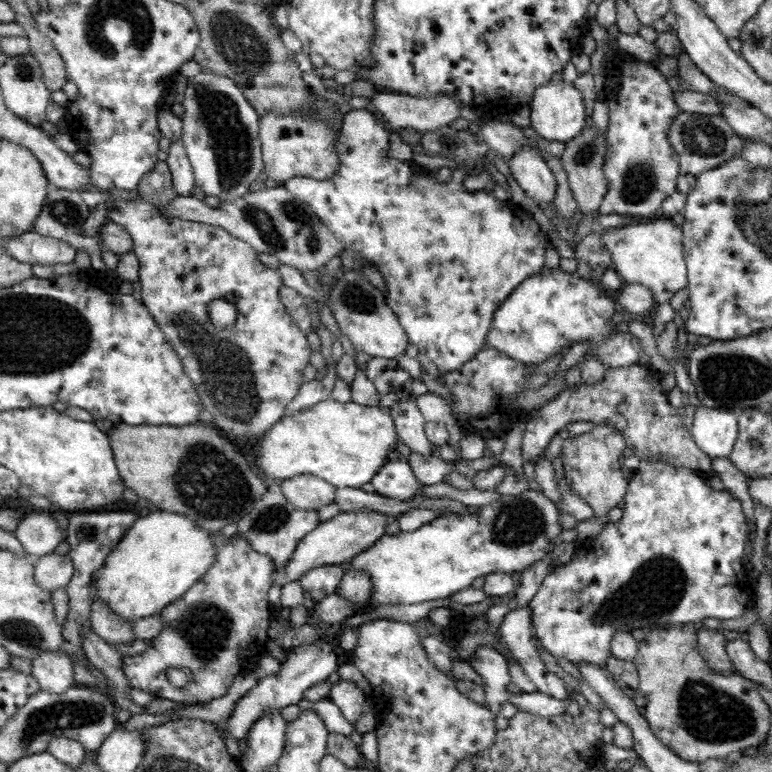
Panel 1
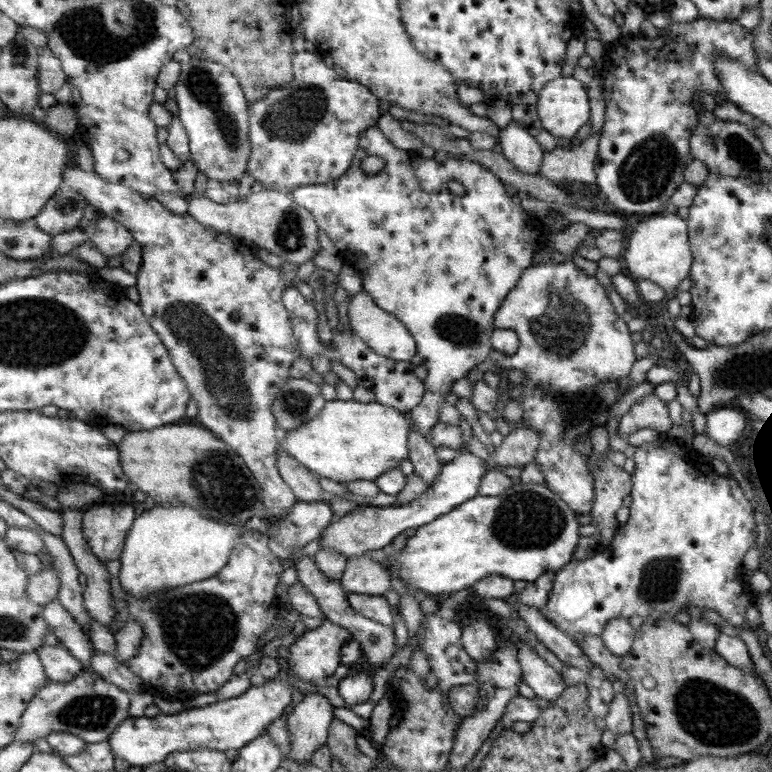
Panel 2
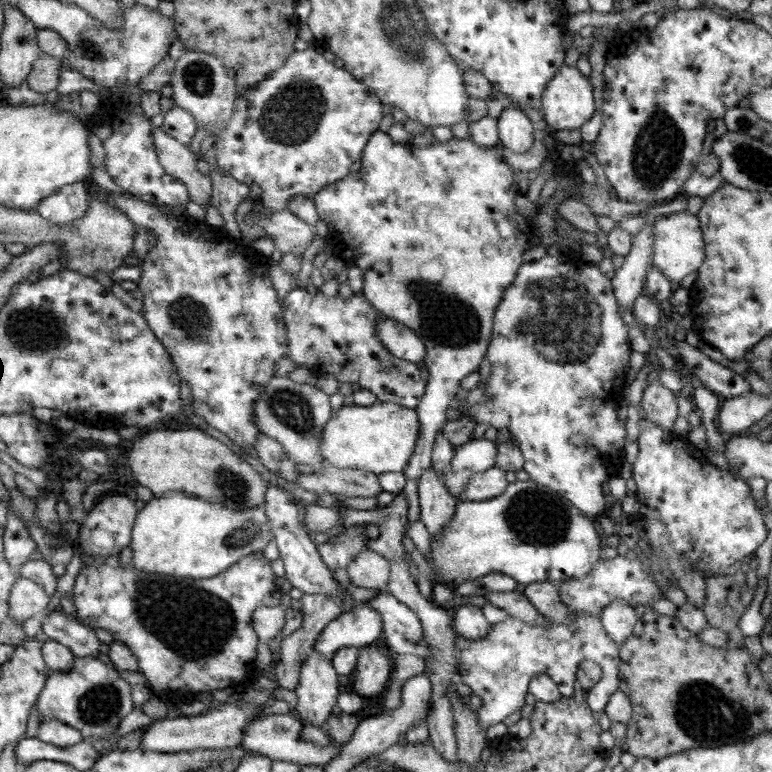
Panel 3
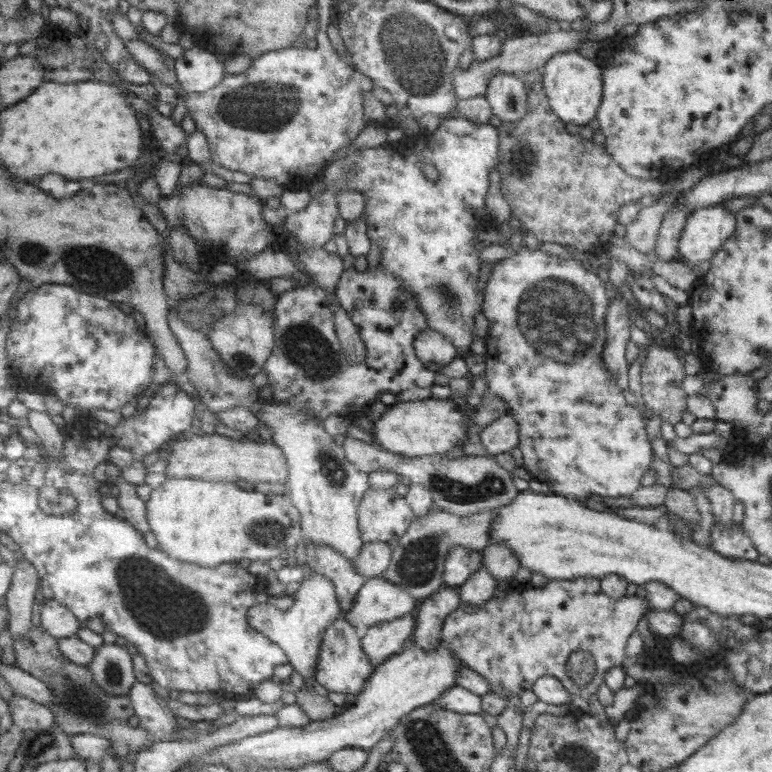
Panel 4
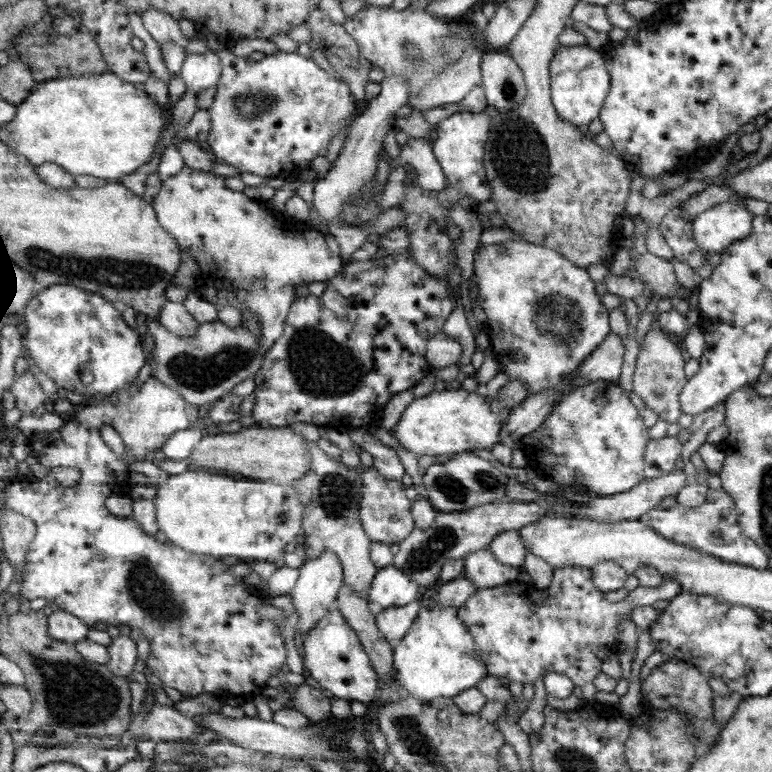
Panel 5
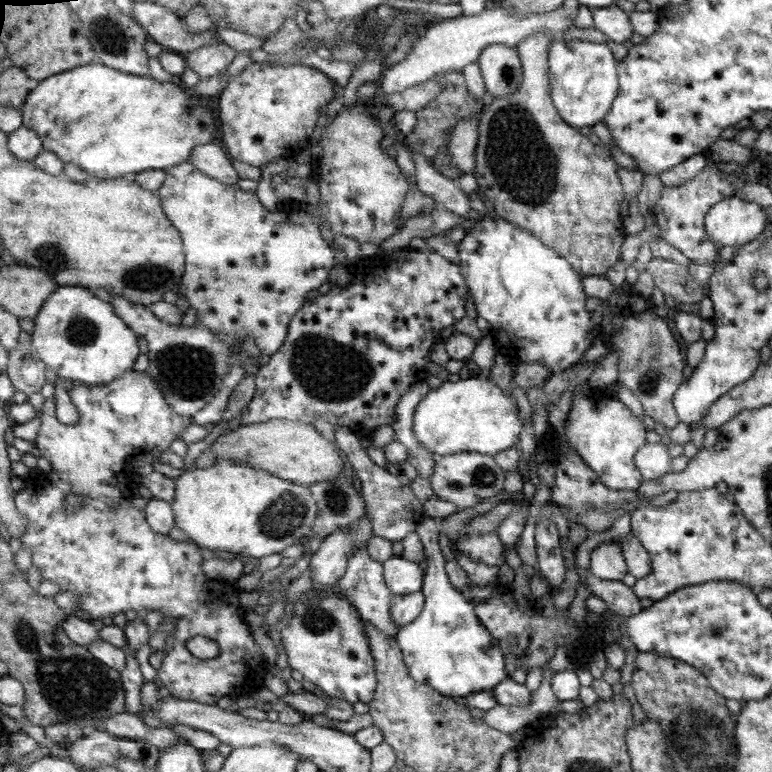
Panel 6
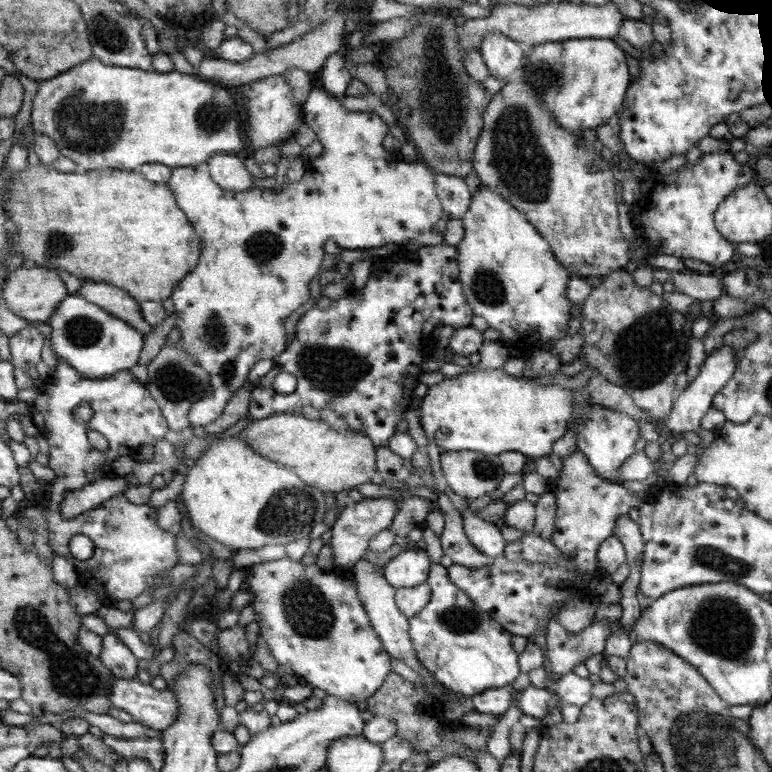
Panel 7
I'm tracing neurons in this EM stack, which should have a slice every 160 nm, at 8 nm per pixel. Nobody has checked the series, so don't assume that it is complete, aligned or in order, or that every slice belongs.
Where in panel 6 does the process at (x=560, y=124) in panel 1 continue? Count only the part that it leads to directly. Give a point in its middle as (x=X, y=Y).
(x=584, y=83)

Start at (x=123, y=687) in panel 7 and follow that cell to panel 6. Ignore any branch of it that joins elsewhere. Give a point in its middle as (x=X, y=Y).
(x=335, y=752)

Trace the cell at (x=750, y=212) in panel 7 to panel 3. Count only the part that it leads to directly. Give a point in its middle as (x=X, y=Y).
(x=677, y=244)

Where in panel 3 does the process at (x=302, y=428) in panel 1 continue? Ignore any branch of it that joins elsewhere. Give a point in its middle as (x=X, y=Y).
(x=378, y=439)

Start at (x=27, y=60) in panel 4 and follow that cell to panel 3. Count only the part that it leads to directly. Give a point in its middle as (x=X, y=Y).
(x=45, y=78)

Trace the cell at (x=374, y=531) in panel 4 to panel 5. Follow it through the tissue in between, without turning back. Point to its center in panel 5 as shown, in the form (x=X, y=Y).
(x=385, y=515)

